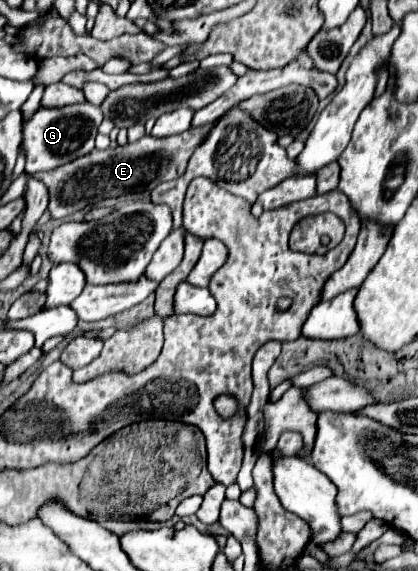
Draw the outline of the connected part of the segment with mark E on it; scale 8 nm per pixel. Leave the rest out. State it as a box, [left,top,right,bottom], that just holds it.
[34,122,216,220]

